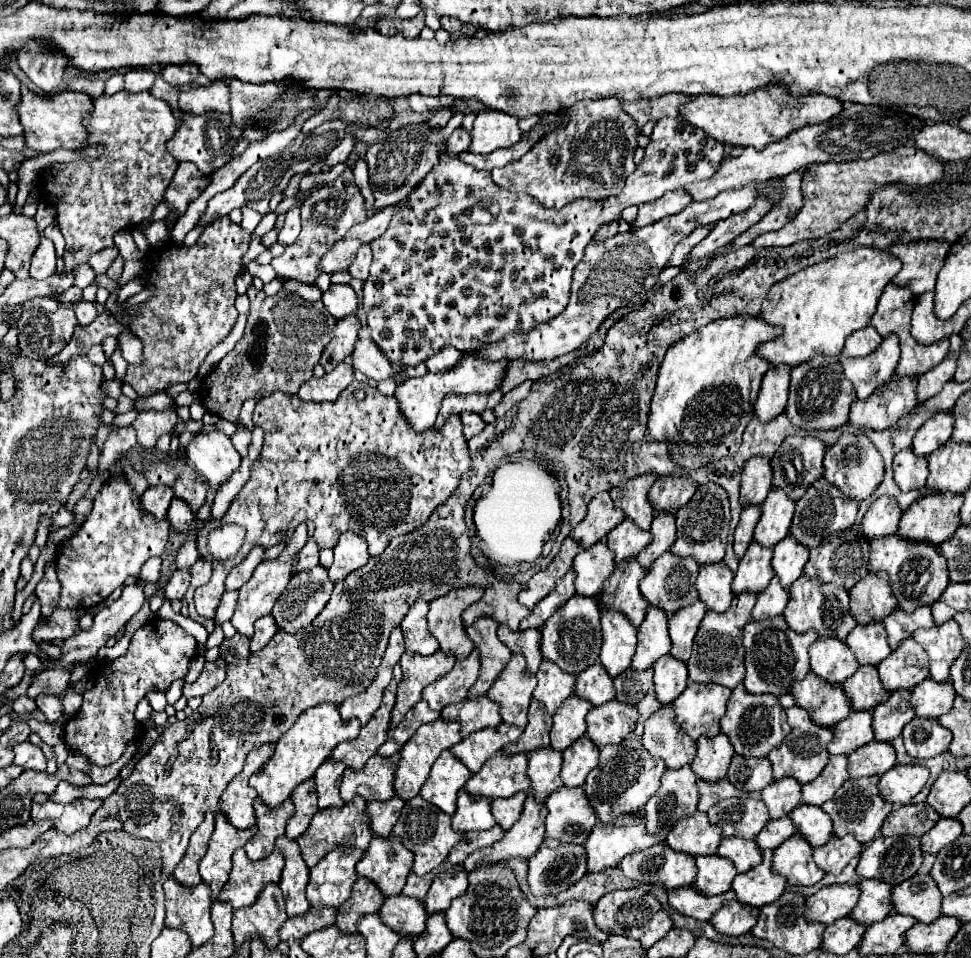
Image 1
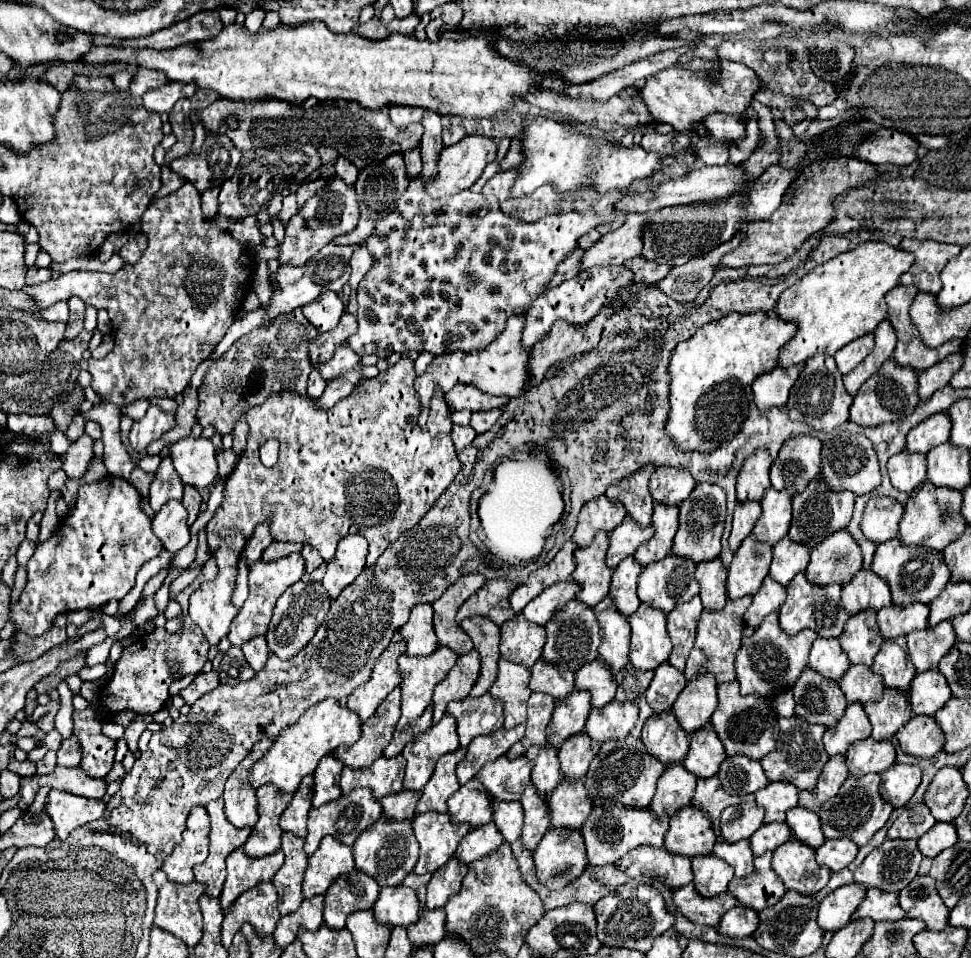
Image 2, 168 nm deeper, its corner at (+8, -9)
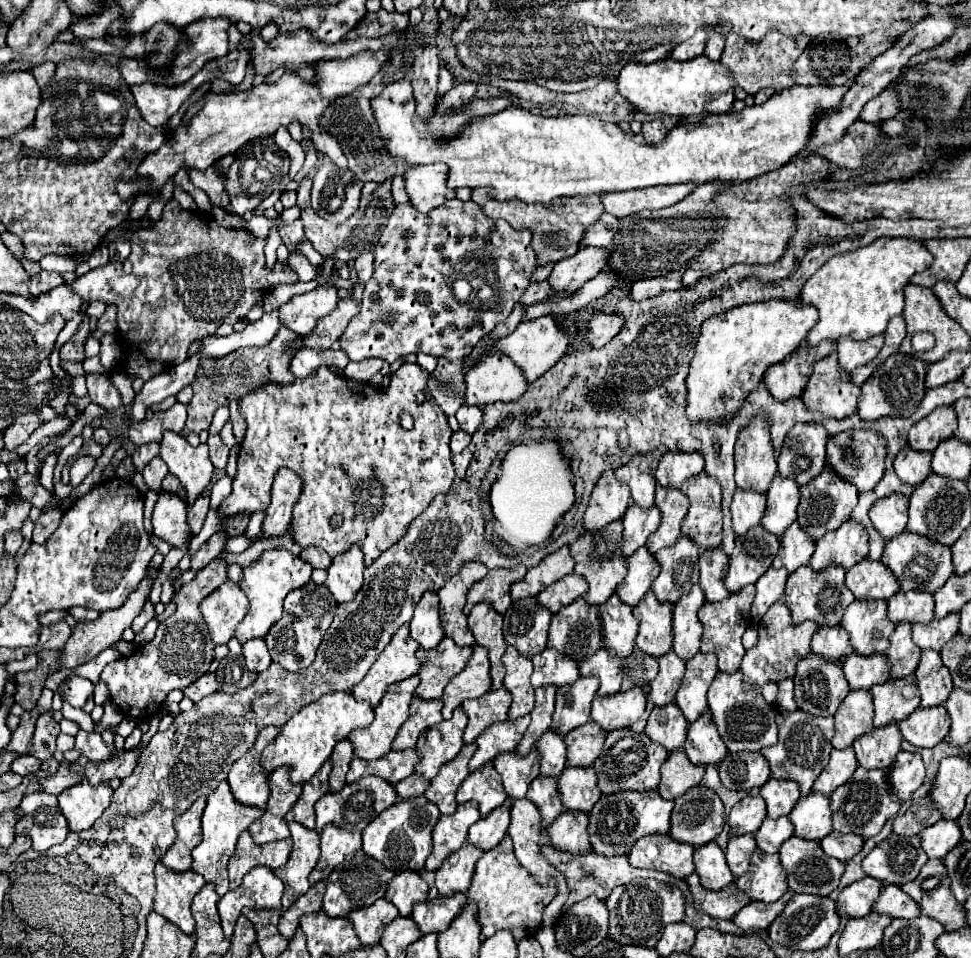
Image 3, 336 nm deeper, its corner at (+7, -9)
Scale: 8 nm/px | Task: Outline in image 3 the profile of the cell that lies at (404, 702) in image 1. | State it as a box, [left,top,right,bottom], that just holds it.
[416,637,472,701]

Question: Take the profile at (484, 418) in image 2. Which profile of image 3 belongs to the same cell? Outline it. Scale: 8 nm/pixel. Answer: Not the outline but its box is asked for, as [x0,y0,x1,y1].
[456,405,482,433]

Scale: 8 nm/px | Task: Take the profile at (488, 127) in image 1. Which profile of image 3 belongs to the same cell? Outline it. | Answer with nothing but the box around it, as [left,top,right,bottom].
[404,163,456,213]

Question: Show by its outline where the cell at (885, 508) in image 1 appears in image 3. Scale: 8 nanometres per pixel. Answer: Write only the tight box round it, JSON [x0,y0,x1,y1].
[870,493,908,539]

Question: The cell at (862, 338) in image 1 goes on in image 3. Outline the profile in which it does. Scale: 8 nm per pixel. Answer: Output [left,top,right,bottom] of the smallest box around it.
[838,335,884,371]

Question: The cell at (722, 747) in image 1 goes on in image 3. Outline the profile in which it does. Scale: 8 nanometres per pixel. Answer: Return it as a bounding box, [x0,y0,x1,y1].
[684,709,726,765]

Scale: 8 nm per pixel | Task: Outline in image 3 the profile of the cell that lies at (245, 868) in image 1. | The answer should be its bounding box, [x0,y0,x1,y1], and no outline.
[228,831,292,891]

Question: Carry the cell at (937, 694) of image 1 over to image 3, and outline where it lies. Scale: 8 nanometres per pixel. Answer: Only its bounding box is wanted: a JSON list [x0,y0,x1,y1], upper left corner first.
[914,649,952,707]

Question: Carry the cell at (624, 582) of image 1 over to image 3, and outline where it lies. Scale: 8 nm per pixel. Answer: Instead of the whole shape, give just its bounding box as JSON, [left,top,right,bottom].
[616,547,660,607]

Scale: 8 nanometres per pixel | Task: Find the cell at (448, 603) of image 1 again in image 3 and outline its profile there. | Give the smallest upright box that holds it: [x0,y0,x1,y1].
[438,561,488,645]

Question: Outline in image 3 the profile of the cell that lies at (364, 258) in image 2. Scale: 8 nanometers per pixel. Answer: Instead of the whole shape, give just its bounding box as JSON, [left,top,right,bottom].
[354,251,374,283]

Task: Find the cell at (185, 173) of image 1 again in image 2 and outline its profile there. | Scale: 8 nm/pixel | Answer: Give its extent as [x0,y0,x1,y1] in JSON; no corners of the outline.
[25,183,255,407]

